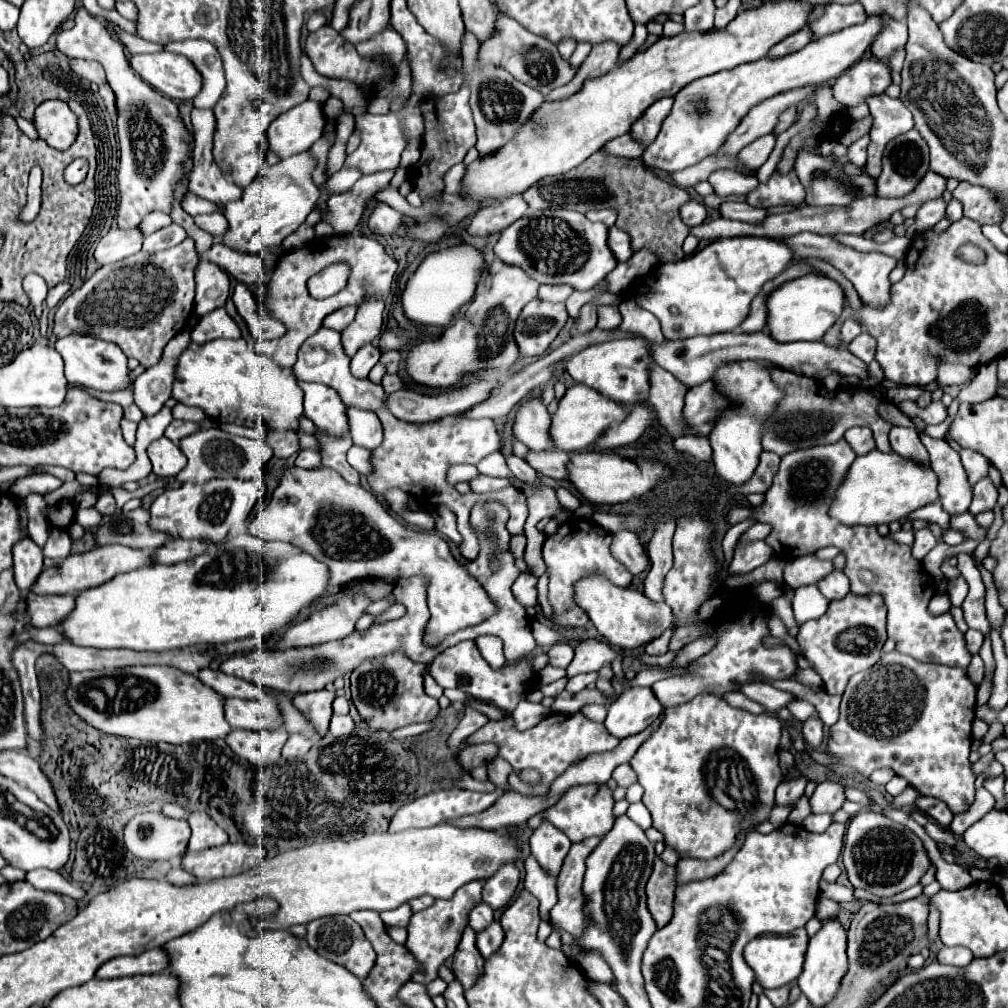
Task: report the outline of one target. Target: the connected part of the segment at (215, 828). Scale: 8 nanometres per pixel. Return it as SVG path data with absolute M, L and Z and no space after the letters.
M191 813L187 821L193 829L187 851L201 851L201 849L207 849L207 847L225 845L229 841L227 833L205 813Z

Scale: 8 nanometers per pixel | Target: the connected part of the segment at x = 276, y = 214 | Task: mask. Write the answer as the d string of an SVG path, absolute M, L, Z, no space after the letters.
M311 151L281 159L277 165L265 163L257 179L243 189L243 197L227 205L225 217L229 221L229 233L223 237L223 243L231 249L255 255L273 245L281 245L281 241L305 221L321 197L321 189L311 179L315 165L317 161Z

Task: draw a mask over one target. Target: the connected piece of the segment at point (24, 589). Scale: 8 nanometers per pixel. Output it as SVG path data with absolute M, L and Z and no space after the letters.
M23 539L13 547L13 561L15 583L21 591L21 597L25 599L43 571L43 551L35 545L33 539Z

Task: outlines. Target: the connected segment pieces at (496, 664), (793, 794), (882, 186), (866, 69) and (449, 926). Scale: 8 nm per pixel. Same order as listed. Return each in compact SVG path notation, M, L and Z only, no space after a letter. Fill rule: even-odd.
M481 637L475 641L481 655L485 657L485 661L493 667L493 669L499 669L505 665L505 657L503 657L503 645L501 645L501 639L497 637Z
M807 777L785 779L775 791L775 805L795 805L795 801L803 795L805 785L807 785Z
M911 129L885 145L883 171L877 177L879 197L905 197L929 171L929 147Z
M875 57L861 59L849 71L845 71L839 79L833 83L833 99L841 107L857 107L865 103L867 97L885 93L885 89L891 85L889 67L885 61L879 61Z
M477 879L477 883L467 883L465 887L461 887L461 891L457 891L457 895L453 895L453 899L449 899L449 901L435 899L435 903L431 907L413 913L413 917L411 917L409 925L407 925L409 937L407 937L405 947L417 959L417 963L423 967L423 971L413 973L413 981L431 983L433 979L437 979L439 965L443 965L455 953L457 943L461 941L463 929L469 923L471 909L481 903L483 885L485 885L485 879Z

